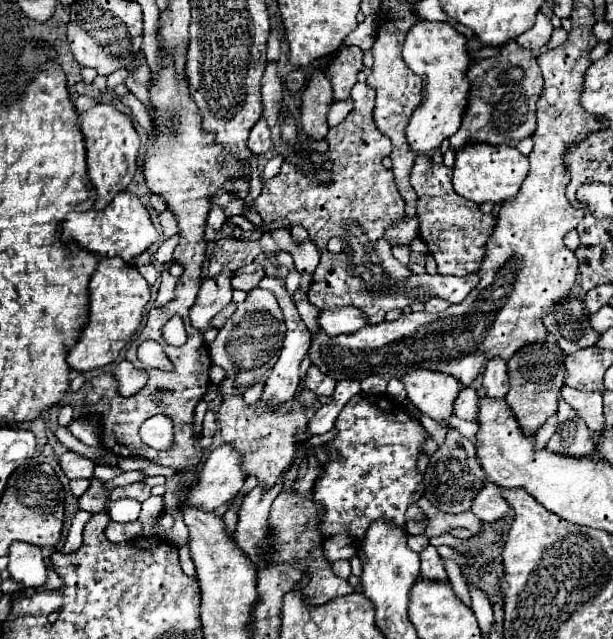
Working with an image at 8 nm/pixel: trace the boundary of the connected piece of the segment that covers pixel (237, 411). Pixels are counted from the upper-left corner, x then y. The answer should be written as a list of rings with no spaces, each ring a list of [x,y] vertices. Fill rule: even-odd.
[[[225,379],[219,385],[219,393],[223,403],[219,407],[219,423],[221,423],[221,437],[227,443],[233,443],[243,453],[243,467],[247,475],[255,475],[259,483],[273,485],[279,475],[295,461],[299,451],[297,433],[305,431],[307,417],[305,417],[305,403],[301,397],[293,397],[287,403],[271,405],[267,401],[255,401],[253,405],[243,403],[243,393],[235,385],[233,379]]]

